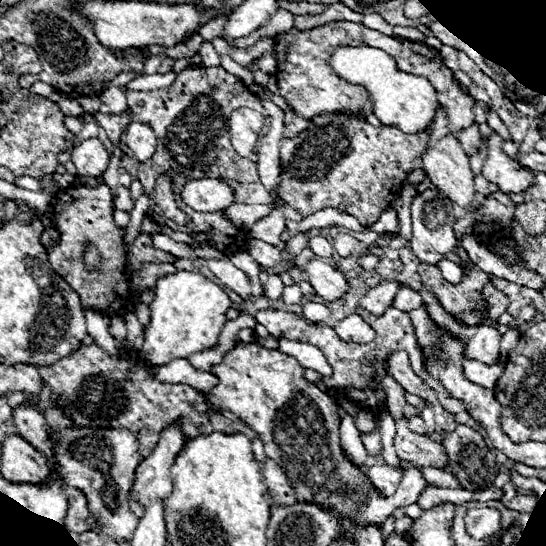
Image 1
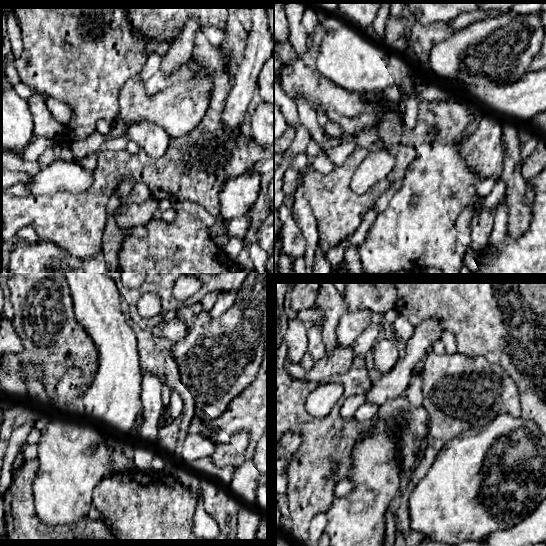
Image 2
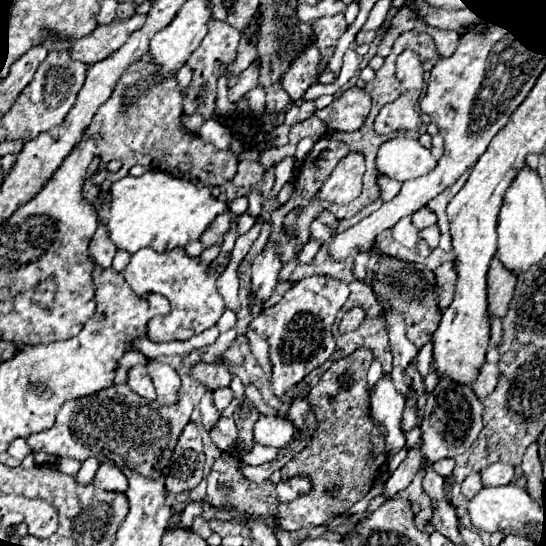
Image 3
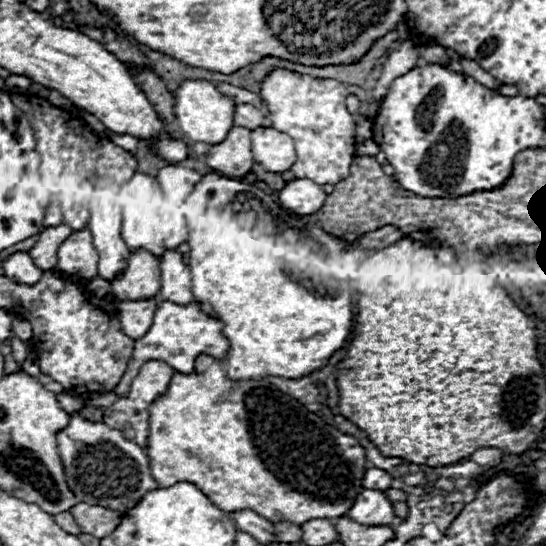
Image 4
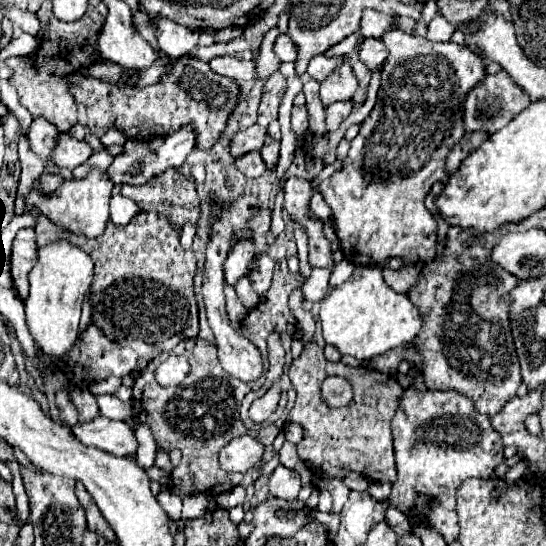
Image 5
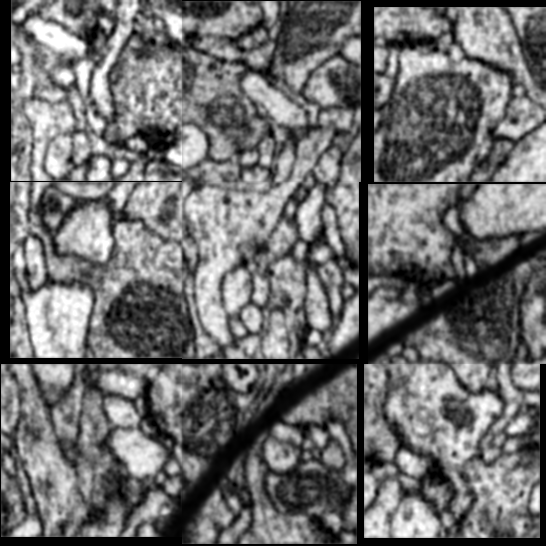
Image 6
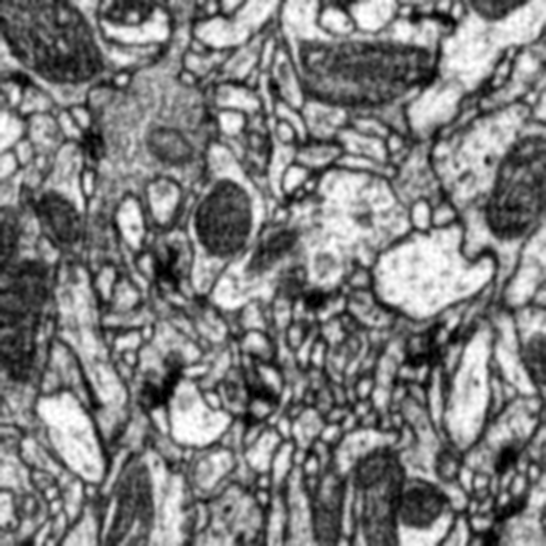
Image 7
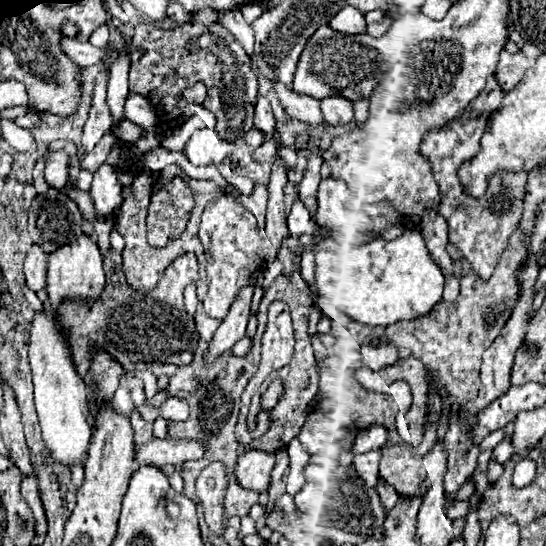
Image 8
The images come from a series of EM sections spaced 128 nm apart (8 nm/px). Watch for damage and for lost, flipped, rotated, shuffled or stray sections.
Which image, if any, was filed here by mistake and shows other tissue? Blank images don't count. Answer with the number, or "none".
4

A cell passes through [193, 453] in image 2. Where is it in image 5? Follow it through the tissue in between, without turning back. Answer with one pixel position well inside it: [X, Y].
[242, 142]

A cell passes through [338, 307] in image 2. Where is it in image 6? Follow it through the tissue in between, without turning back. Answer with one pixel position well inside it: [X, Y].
[341, 117]

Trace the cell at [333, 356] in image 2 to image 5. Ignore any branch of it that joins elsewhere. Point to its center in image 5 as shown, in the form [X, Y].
[301, 118]

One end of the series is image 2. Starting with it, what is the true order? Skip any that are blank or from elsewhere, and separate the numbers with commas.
2, 1, 5, 6, 8, 3, 7

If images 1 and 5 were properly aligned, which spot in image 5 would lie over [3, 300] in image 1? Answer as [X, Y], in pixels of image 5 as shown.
[444, 484]

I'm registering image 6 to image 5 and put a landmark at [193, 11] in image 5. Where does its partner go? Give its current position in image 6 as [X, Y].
[187, 24]

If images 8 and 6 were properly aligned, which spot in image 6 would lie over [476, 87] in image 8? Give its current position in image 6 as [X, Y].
[494, 129]

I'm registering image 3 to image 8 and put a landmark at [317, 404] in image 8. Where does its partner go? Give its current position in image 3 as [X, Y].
[281, 154]

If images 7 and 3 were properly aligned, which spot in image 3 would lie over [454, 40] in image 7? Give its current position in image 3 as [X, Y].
[18, 422]

